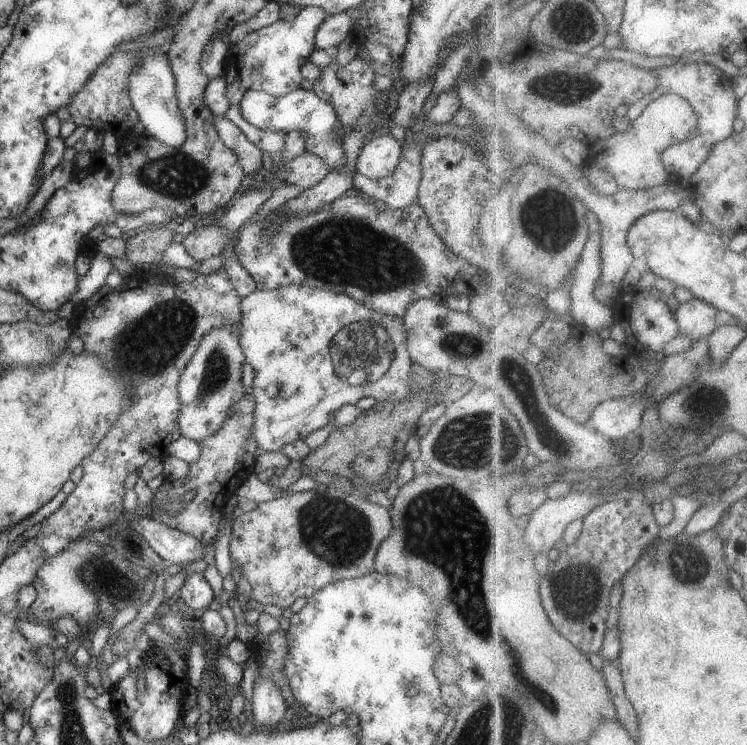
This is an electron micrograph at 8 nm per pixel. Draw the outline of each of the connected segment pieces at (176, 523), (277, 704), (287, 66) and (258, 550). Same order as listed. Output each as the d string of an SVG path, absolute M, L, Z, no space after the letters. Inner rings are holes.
M245 394L242 400L233 404L224 419L222 428L212 436L199 443L200 458L190 463L190 473L182 479L168 480L167 485L160 487L152 502L152 517L155 521L163 522L170 528L175 528L193 536L203 545L214 542L223 520L225 505L234 496L234 490L242 484L248 472L255 466L256 448L259 446L253 439L254 399L252 394ZM189 491L195 491L188 508L178 511L175 515L163 514L163 507L174 497L180 497Z
M256 676L253 688L252 715L257 727L276 727L284 720L287 702L278 692L272 677Z
M301 7L301 11L291 21L279 19L270 26L246 33L228 47L223 77L227 82L226 96L229 107L224 118L233 122L262 152L270 154L274 163L278 163L285 154L287 136L272 129L258 129L246 121L241 113L242 98L250 91L262 91L273 98L283 97L300 89L303 80L300 68L309 61L314 52L314 36L326 15L327 12L318 7Z
M319 483L316 490L278 497L260 503L254 510L236 514L229 553L231 560L239 564L240 575L252 587L253 605L261 608L266 604L276 604L287 609L300 596L308 598L330 583L363 577L375 571L378 547L392 534L392 514L388 508L367 500L366 494L356 484L353 489L354 492L348 495Z

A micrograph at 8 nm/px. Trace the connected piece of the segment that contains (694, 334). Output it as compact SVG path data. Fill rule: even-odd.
M696 296L681 304L678 318L682 330L693 338L694 343L702 339L708 340L721 323L718 309L711 302Z

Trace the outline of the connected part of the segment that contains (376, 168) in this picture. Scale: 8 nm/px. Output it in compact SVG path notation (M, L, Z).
M384 129L362 147L355 167L358 173L378 180L394 172L402 153L403 144Z

